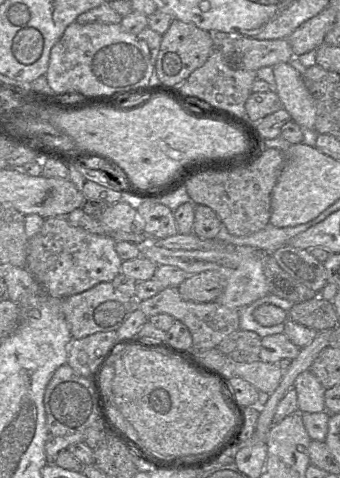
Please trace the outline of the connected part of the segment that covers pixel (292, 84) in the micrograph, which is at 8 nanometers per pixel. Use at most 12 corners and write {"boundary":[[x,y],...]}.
{"boundary":[[288,62],[273,66],[283,109],[315,129],[316,105],[303,76]]}

